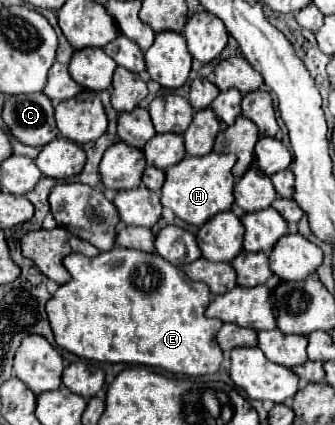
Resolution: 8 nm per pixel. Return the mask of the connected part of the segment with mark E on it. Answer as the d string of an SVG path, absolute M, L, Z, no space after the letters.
M122 247L98 253L96 257L70 253L64 257L64 267L72 279L60 285L46 303L54 339L62 349L90 361L134 363L188 377L216 373L220 369L222 351L216 343L216 333L222 327L222 321L208 319L204 315L210 303L210 289L206 283L186 279L180 267L174 267L158 253L144 253Z

